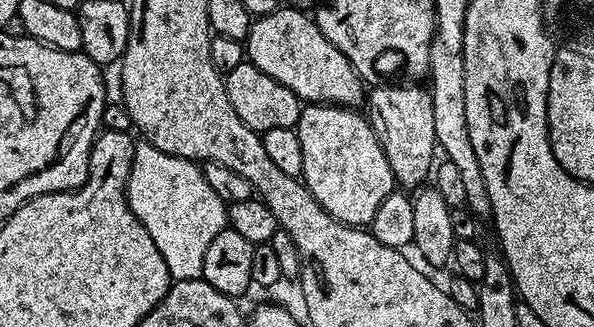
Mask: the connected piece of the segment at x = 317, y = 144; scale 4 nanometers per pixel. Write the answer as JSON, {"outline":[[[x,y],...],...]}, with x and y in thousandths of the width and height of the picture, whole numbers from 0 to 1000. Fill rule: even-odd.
{"outline":[[[522,315],[510,330],[498,391],[505,450],[512,459],[507,550],[532,621],[581,688],[616,694],[626,657],[633,657],[640,621],[665,587],[667,557],[630,391],[603,343],[601,330],[581,321]]]}

